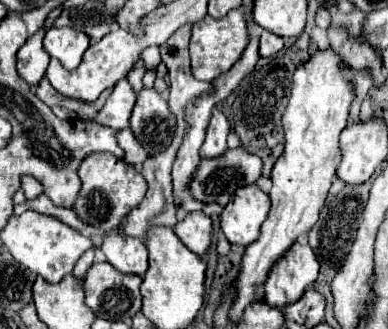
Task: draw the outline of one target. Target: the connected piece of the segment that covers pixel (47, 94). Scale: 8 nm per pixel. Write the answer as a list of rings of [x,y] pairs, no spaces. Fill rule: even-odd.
[[[46,77],[38,83],[36,95],[38,95],[48,107],[54,107],[54,105],[60,105],[60,103],[62,103],[62,95],[58,95],[58,91],[50,85],[50,81],[48,81]]]

